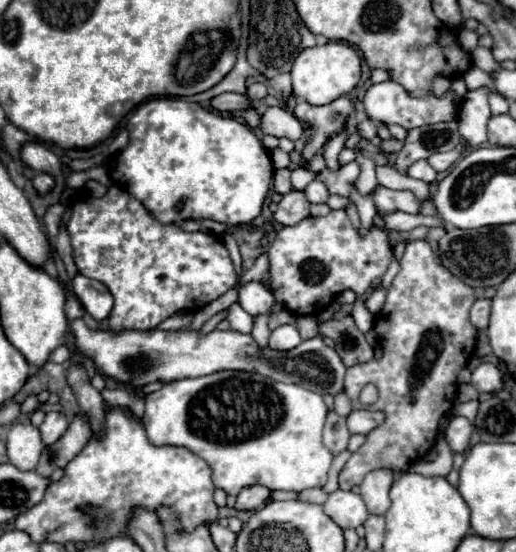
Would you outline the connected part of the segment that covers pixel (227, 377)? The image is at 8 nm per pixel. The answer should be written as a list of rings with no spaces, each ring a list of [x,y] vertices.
[[[211,373],[205,377],[171,381],[159,391],[145,397],[143,425],[153,445],[179,445],[187,447],[213,469],[215,487],[237,495],[243,487],[265,485],[269,489],[303,491],[311,487],[323,487],[333,455],[321,443],[321,433],[327,417],[323,397],[303,389],[299,385],[277,383],[257,373]]]

